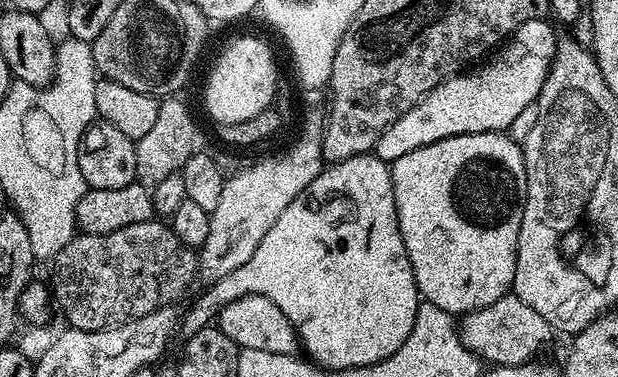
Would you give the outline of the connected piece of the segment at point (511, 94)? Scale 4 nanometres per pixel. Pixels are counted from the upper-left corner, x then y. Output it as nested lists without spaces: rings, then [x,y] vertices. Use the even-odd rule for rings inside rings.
[[[545,18],[528,20],[500,45],[496,55],[489,58],[494,60],[486,59],[477,66],[482,68],[466,70],[435,86],[435,90],[428,92],[421,103],[403,114],[382,134],[375,155],[380,160],[392,162],[413,150],[452,136],[512,129],[520,121],[517,119],[536,105],[537,96],[543,90],[543,82],[557,49],[558,37],[553,34],[552,27],[554,25]]]

